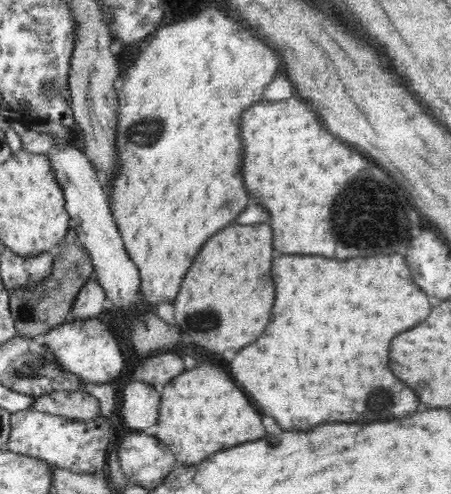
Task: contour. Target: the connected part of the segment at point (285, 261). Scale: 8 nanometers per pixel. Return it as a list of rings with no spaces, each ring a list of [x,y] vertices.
[[[390,254],[390,256],[372,256],[372,258],[350,258],[350,260],[328,260],[324,256],[280,256],[272,262],[272,278],[276,284],[276,302],[272,310],[272,322],[264,330],[264,336],[260,336],[254,344],[242,348],[235,354],[230,364],[232,380],[248,392],[248,396],[254,400],[254,404],[260,408],[262,414],[276,418],[282,431],[308,430],[316,426],[318,422],[376,422],[376,420],[400,420],[400,416],[412,416],[418,408],[416,394],[402,384],[388,368],[388,354],[390,354],[390,340],[398,336],[400,332],[414,328],[420,324],[420,320],[426,320],[432,306],[428,302],[428,296],[424,290],[420,290],[412,278],[410,270],[406,266],[404,256]]]

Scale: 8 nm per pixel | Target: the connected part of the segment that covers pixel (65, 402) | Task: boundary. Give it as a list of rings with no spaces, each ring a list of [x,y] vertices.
[[[83,388],[80,391],[54,391],[42,396],[32,396],[34,402],[30,404],[33,411],[52,413],[56,416],[63,416],[70,419],[92,420],[100,414],[100,404],[95,397],[92,397]]]

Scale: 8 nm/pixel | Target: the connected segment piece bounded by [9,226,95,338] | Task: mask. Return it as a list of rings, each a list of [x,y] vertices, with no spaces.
[[[70,226],[67,235],[57,245],[55,261],[46,279],[24,289],[11,291],[9,307],[16,334],[43,337],[48,331],[67,323],[70,319],[71,308],[75,304],[76,294],[88,282],[93,270],[95,268],[88,251],[80,244],[76,231]]]

